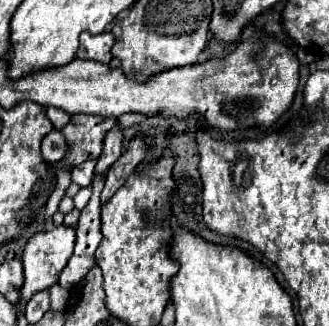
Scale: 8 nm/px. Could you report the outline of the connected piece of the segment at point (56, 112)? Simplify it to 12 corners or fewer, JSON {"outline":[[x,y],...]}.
{"outline":[[48,107],[46,115],[56,129],[68,123],[70,115],[62,109]]}

